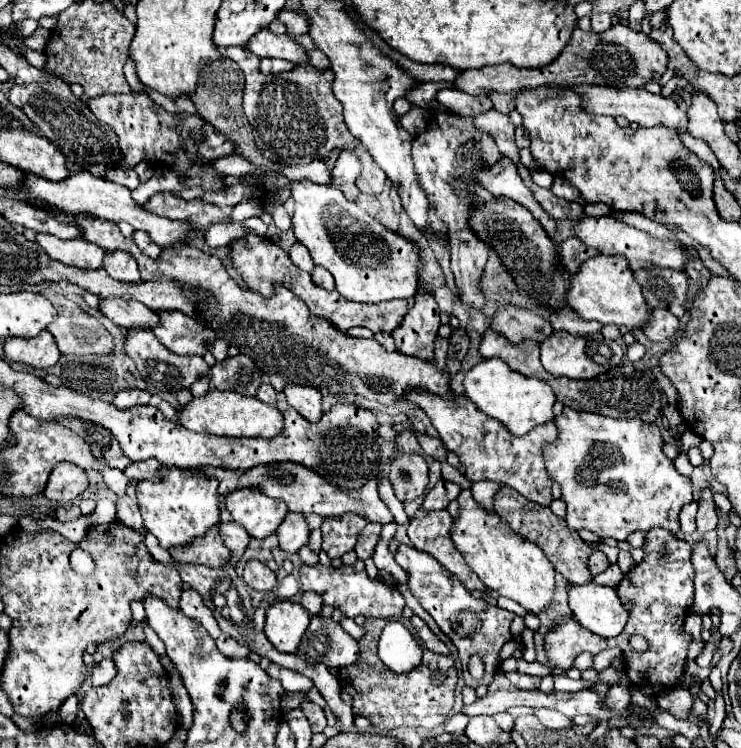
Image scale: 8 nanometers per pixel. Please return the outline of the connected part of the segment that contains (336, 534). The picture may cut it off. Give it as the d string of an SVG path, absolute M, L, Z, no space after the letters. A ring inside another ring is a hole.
M344 514L340 518L326 518L322 524L322 550L330 560L342 558L356 544L358 534L368 524L366 518L356 514Z

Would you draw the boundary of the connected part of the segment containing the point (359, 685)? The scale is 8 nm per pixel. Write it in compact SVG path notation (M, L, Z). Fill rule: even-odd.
M366 620L364 630L366 634L362 636L360 644L360 658L352 666L340 668L338 678L340 686L352 696L352 710L356 716L364 716L372 722L372 726L380 732L388 732L400 726L422 726L422 728L436 728L444 724L450 716L452 704L454 704L454 688L456 688L456 668L454 668L454 658L436 654L422 646L422 662L406 672L406 674L396 674L392 672L380 658L378 658L378 638L382 628L388 622L384 620ZM434 670L440 670L446 680L442 686L434 686L430 682L430 674Z

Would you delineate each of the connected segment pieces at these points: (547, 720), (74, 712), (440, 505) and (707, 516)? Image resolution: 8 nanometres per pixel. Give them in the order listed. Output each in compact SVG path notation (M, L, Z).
M540 708L534 712L536 718L546 726L546 728L552 728L552 730L570 730L572 728L572 722L568 718L564 718L564 714L560 714L558 710L546 710L546 708Z
M76 696L66 698L66 702L60 706L58 714L60 714L60 718L62 718L64 724L74 724L76 716L78 716L78 698Z
M440 480L426 496L422 502L422 510L444 510L460 492L458 484Z
M702 490L698 504L700 504L700 510L696 516L696 530L700 534L706 534L708 530L714 530L718 526L718 514L716 514L716 504L712 500L712 492Z

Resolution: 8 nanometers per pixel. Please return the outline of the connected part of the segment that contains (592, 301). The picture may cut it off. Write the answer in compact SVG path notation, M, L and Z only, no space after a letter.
M594 256L588 258L578 274L572 276L570 292L568 292L568 304L572 310L578 312L580 318L596 320L600 324L614 324L618 328L626 330L644 330L648 322L652 320L652 308L646 304L640 284L636 282L628 260L620 256Z

